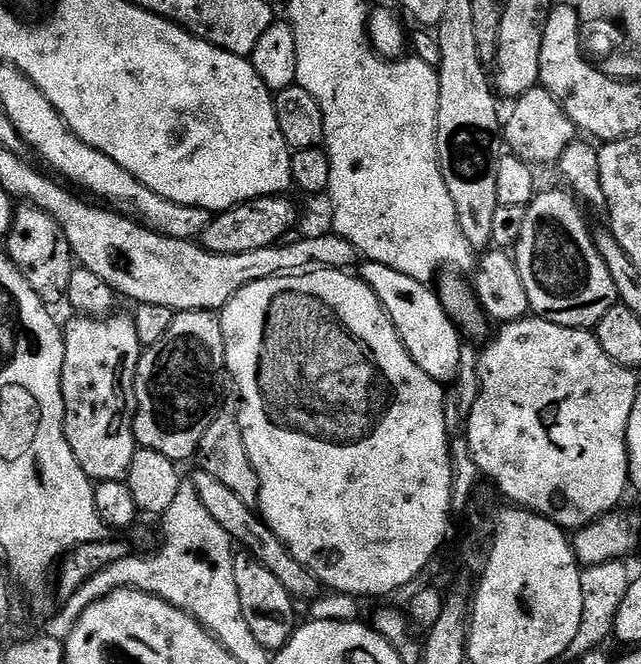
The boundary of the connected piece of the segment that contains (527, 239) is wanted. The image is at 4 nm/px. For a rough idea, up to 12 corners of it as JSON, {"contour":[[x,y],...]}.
{"contour":[[567,191],[528,203],[514,259],[535,315],[592,330],[620,295]]}

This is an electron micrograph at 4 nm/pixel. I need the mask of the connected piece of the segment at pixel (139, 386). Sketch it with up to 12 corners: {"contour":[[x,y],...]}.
{"contour":[[177,312],[144,348],[132,429],[183,462],[218,411],[216,312]]}

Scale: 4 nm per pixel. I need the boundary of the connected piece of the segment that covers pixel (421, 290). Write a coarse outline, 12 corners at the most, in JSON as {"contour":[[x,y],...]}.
{"contour":[[390,266],[358,272],[410,358],[441,386],[460,373],[462,333],[428,284]]}

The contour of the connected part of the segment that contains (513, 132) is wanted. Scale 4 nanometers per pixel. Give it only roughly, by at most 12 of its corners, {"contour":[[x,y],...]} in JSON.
{"contour":[[539,86],[515,97],[502,140],[519,160],[559,165],[576,123]]}

